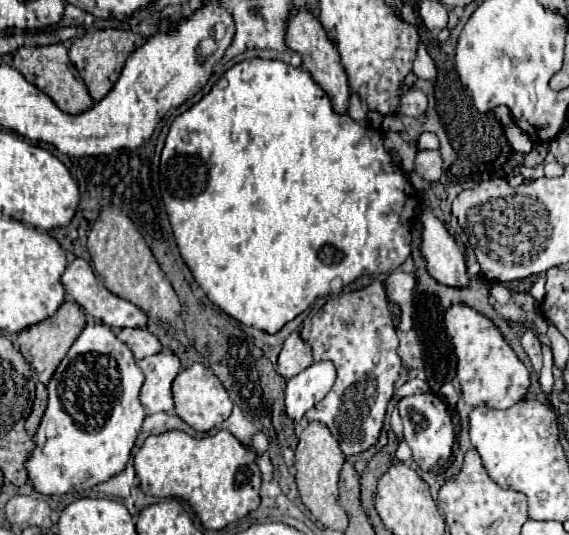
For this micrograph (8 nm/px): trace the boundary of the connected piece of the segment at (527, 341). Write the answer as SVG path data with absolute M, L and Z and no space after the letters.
M530 329L524 331L524 335L522 335L522 347L528 353L528 357L530 357L532 365L534 365L534 369L536 369L536 373L540 373L540 369L542 369L542 345L540 345L540 341L538 341L538 337L536 337L534 331L530 331Z

